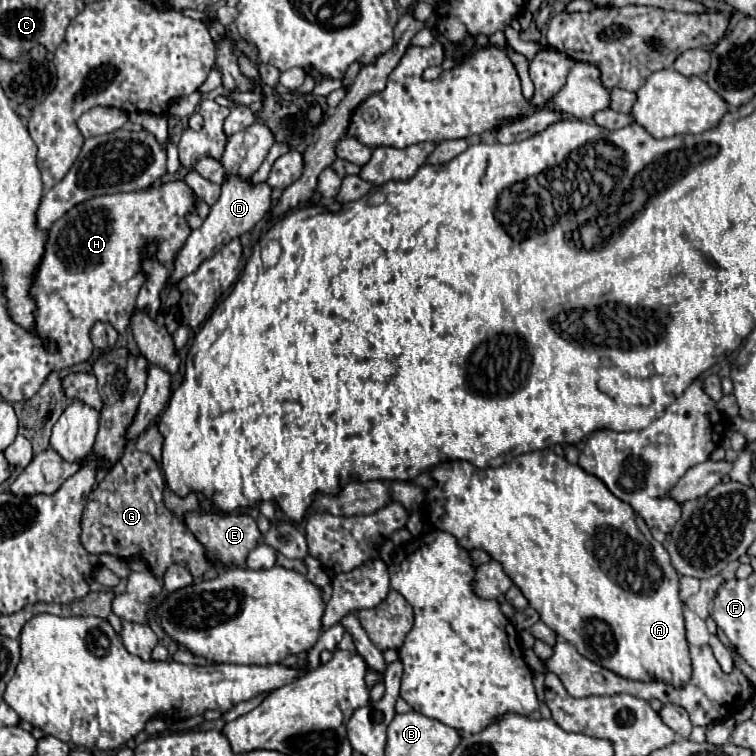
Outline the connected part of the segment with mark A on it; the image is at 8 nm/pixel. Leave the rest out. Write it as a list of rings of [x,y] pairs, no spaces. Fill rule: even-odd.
[[[537,450],[537,452],[521,454],[499,468],[485,468],[485,470],[479,470],[473,464],[461,462],[461,460],[445,462],[445,464],[435,466],[431,470],[431,476],[437,480],[437,488],[427,490],[429,522],[435,528],[453,534],[463,548],[467,548],[467,550],[481,548],[481,550],[489,552],[493,560],[501,562],[505,572],[511,576],[513,584],[519,586],[521,592],[525,594],[525,598],[529,600],[529,606],[533,606],[539,612],[541,622],[545,622],[551,630],[555,630],[559,636],[563,636],[567,642],[571,642],[577,648],[577,652],[581,652],[581,656],[585,656],[585,658],[593,660],[595,664],[601,664],[603,668],[609,668],[611,672],[617,672],[619,676],[625,676],[629,680],[665,680],[667,684],[677,684],[677,688],[681,688],[681,684],[685,684],[685,680],[689,680],[689,672],[691,672],[689,644],[685,638],[683,602],[679,598],[679,574],[671,566],[667,550],[657,540],[647,538],[639,530],[639,526],[635,522],[633,508],[629,504],[621,502],[619,498],[615,498],[599,478],[583,472],[579,466],[569,464],[563,456],[557,456],[553,450]]]

